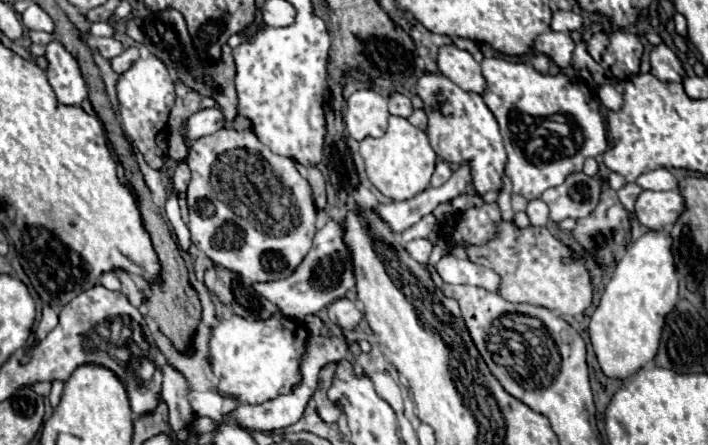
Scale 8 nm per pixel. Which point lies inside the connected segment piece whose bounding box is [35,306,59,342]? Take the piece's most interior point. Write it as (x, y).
(50, 319)

